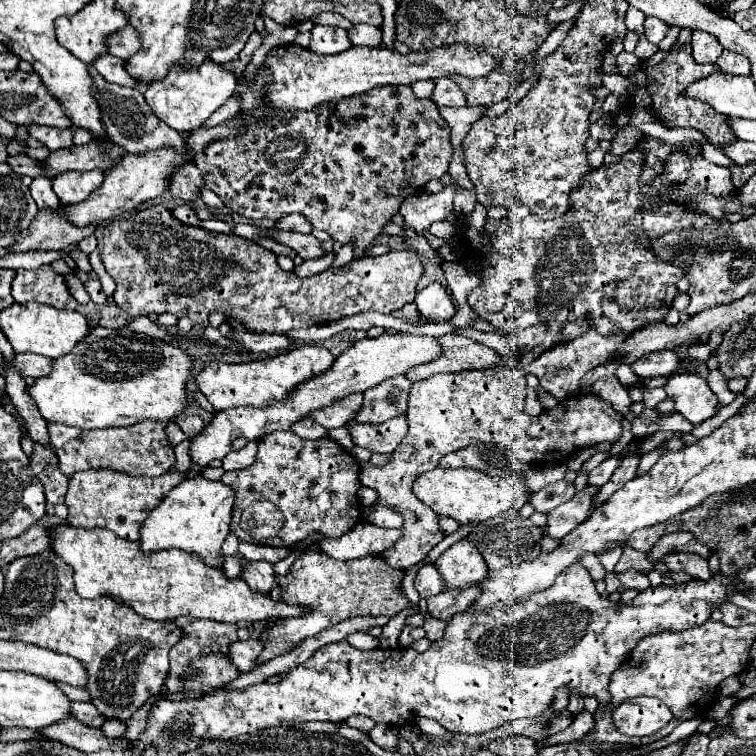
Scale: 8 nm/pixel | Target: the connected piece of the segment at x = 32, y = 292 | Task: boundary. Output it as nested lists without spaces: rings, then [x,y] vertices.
[[[50,265],[40,269],[18,269],[12,281],[12,297],[16,303],[44,303],[56,309],[76,309],[78,301],[68,293],[66,281]]]

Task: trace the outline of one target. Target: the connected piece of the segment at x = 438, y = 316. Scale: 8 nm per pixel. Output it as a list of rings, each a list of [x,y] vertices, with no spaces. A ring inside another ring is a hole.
[[[432,283],[432,285],[424,287],[422,291],[418,291],[414,303],[416,303],[418,311],[434,323],[450,321],[456,313],[454,305],[450,301],[450,296],[440,283]]]

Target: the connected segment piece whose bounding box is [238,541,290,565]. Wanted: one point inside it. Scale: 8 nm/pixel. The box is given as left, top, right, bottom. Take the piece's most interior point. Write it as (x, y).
(251, 551)

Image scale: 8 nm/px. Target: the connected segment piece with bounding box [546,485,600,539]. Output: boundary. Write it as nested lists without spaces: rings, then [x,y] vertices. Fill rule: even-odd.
[[[588,485],[586,489],[578,491],[576,497],[572,497],[570,501],[566,501],[564,505],[556,507],[552,513],[548,513],[548,533],[556,539],[562,539],[564,535],[568,535],[576,525],[584,523],[584,519],[592,513],[592,497],[596,497],[596,493],[600,491],[600,487]]]

